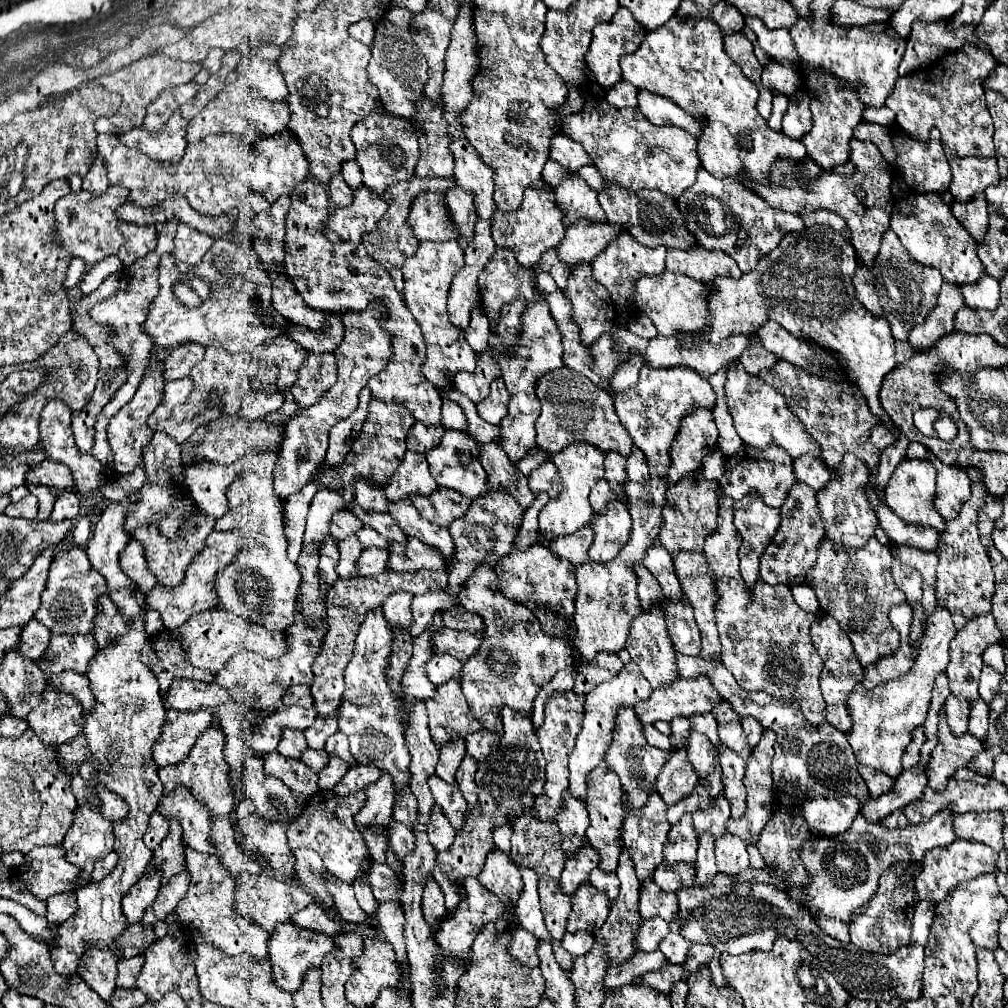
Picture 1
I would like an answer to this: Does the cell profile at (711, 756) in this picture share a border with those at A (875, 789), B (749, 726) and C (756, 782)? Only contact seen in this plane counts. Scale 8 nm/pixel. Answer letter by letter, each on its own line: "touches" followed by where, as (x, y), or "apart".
A: apart
B: apart
C: apart

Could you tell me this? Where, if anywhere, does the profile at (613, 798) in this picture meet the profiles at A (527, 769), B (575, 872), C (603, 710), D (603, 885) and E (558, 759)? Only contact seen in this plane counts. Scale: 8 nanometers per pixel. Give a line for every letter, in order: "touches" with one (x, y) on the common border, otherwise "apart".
A: apart
B: touches (594, 851)
C: touches (587, 782)
D: touches (605, 872)
E: apart

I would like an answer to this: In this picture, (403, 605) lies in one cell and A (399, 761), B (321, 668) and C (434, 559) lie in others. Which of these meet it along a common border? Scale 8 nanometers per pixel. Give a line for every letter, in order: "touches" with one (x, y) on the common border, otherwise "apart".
A: touches (385, 621)
B: touches (394, 593)
C: apart

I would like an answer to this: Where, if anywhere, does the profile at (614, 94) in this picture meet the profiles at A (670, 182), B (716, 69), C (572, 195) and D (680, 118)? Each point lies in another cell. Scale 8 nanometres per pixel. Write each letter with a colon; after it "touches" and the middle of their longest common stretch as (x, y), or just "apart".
A: touches (616, 106)
B: touches (630, 83)
C: apart
D: touches (636, 98)

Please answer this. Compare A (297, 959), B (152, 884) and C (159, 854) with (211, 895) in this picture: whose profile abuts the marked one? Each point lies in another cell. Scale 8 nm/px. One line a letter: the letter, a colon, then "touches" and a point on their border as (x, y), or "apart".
A: touches (266, 945)
B: apart
C: touches (184, 857)

